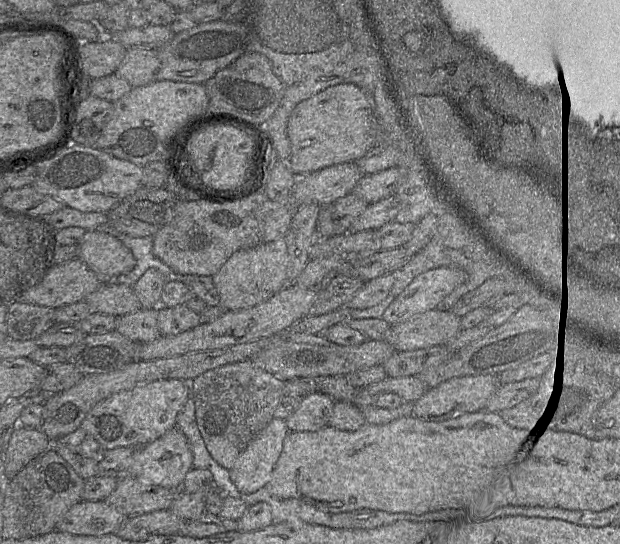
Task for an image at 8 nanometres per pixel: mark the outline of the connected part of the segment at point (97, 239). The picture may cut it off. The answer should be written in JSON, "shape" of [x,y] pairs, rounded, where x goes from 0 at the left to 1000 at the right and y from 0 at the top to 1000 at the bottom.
{"shape":[[[139,423],[127,447],[127,474],[165,517],[182,517],[219,487],[215,465],[194,438],[166,423]]]}

